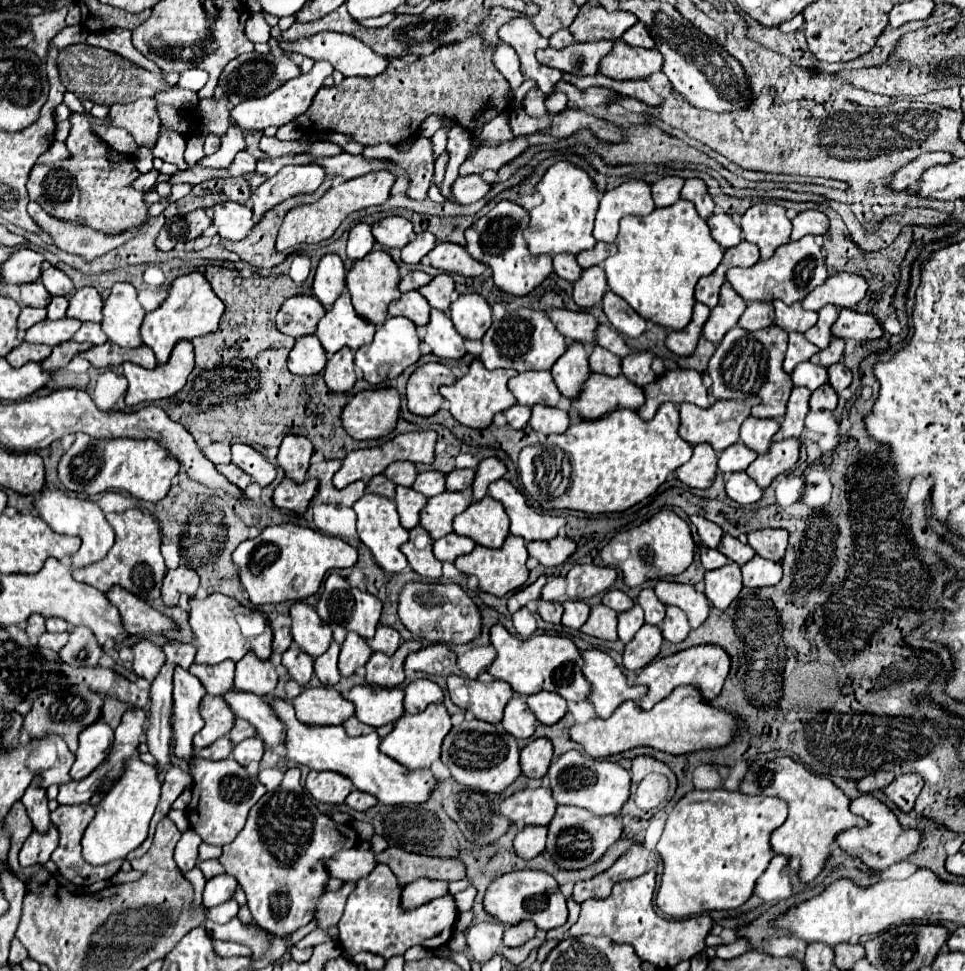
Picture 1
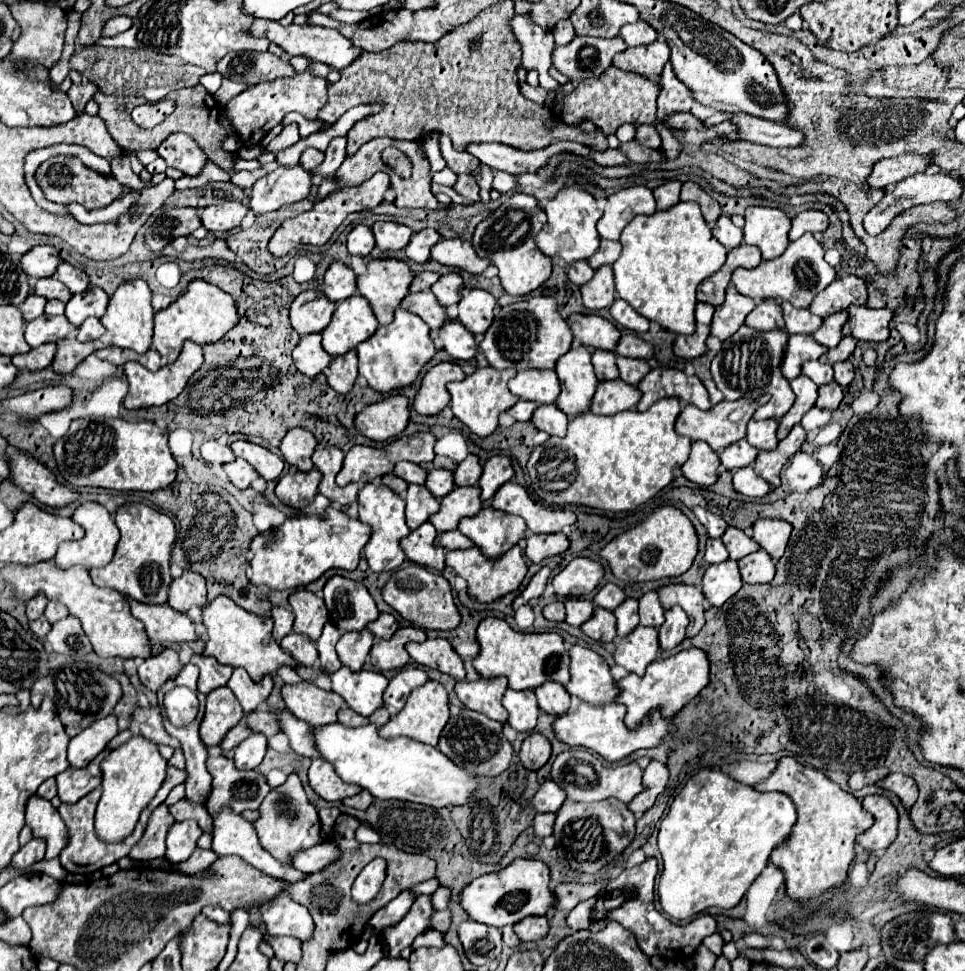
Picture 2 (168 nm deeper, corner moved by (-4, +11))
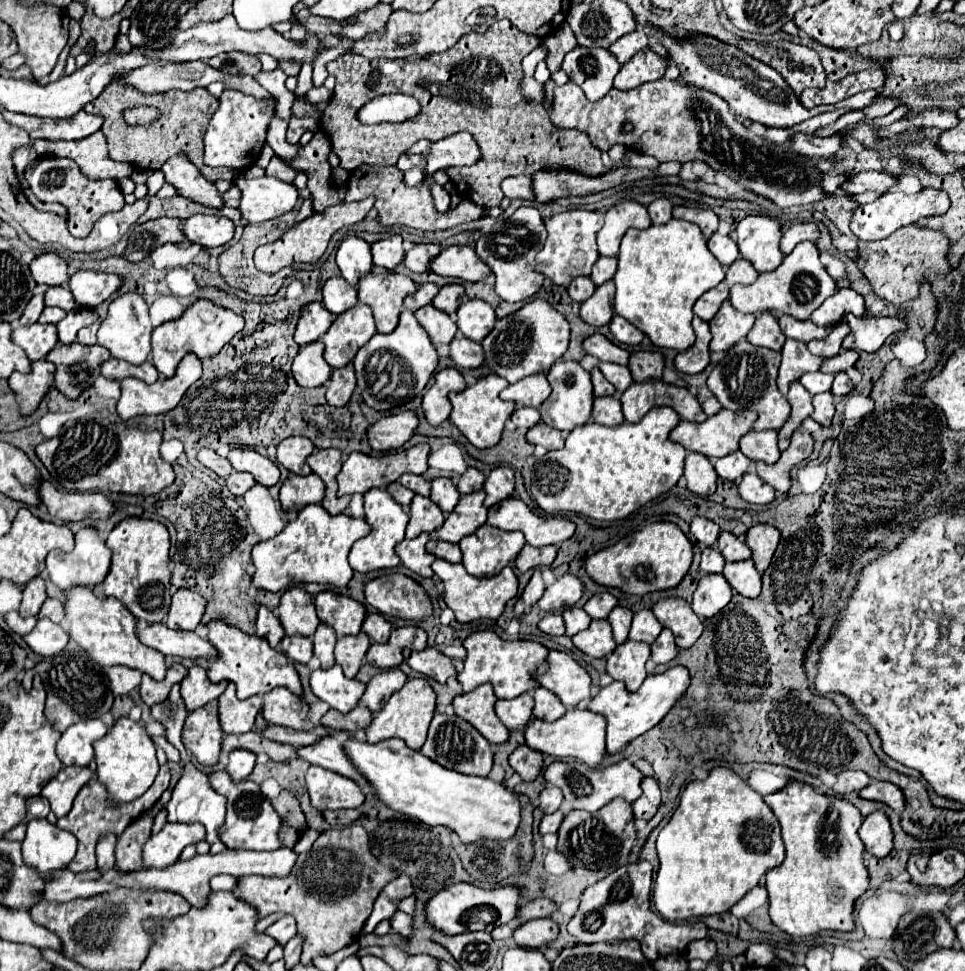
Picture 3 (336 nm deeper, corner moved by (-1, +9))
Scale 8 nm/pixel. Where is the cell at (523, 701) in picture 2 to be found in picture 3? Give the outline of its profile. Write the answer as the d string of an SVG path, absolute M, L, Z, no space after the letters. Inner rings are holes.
M526 692L526 694L520 694L518 698L512 698L512 700L498 700L496 702L496 716L504 722L504 726L508 730L522 728L532 718L532 706L534 706L532 692Z

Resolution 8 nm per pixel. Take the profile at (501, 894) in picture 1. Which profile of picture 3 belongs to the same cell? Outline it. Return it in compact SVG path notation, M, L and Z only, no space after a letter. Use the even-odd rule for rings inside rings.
M452 884L444 890L440 890L438 894L434 894L428 902L426 902L426 922L434 928L440 930L446 936L456 936L462 932L470 932L470 930L484 930L484 932L492 932L496 926L508 924L516 918L516 910L518 910L518 900L520 900L520 892L518 888L494 888L494 890L482 890L476 888L472 884Z

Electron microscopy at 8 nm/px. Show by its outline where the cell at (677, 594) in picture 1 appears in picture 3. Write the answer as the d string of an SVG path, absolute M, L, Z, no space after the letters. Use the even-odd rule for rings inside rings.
M682 598L658 600L654 604L652 612L664 628L672 630L672 634L676 638L676 646L680 650L694 646L694 642L702 634L702 622L698 620L698 616L690 608L690 604Z

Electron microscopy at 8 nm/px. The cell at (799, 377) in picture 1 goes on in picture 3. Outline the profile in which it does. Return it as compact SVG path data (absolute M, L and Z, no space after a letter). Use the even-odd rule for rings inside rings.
M808 372L800 378L800 384L810 392L810 394L818 394L818 392L828 392L832 388L832 374L824 374L824 372Z

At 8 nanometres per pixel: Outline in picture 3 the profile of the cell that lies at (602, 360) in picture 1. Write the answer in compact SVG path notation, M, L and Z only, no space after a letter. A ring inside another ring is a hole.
M598 368L592 370L592 384L594 384L594 396L614 396L614 386L610 382L606 382L606 378L602 374L598 374Z

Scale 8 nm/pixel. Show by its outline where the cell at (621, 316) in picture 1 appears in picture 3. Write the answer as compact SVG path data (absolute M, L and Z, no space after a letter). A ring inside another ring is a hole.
M614 316L612 322L610 322L610 332L612 336L622 342L622 344L628 344L628 346L636 346L642 342L644 334L640 330L636 330L636 326L632 326L630 322L626 322L622 316Z

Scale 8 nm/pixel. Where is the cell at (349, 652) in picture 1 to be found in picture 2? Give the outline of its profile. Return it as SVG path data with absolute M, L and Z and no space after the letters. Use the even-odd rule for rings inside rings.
M367 628L361 632L345 632L337 642L337 654L343 666L351 668L353 672L361 670L371 652L373 640L375 636Z

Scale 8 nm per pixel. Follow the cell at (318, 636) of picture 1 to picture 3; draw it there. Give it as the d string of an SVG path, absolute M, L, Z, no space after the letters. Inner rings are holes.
M288 588L278 604L278 618L288 636L300 634L312 638L320 620L316 616L314 598L304 588Z

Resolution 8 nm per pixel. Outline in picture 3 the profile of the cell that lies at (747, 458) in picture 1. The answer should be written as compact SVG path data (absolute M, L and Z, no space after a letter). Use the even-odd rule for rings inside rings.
M738 450L738 452L732 452L720 460L714 462L714 468L718 472L718 476L722 480L730 480L730 482L738 482L750 468L750 460Z

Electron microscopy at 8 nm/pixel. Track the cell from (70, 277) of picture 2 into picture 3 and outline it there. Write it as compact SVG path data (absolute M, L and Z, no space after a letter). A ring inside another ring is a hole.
M80 270L70 276L68 290L74 294L76 302L84 308L96 308L100 302L110 298L120 286L122 278L98 270Z

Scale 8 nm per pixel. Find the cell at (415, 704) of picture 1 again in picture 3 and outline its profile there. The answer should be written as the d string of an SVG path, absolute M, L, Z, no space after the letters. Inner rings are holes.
M392 668L392 670L386 670L382 674L376 674L368 684L366 684L366 690L362 694L362 702L368 706L368 710L374 714L378 712L390 698L390 694L398 688L404 686L406 682L406 674L400 670L400 668Z

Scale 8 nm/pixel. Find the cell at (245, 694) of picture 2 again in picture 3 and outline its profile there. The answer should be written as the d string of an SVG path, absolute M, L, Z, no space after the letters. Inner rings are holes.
M236 686L228 688L218 696L218 720L224 734L244 734L254 728L254 718L262 708L262 696L252 696L248 700L236 698Z

